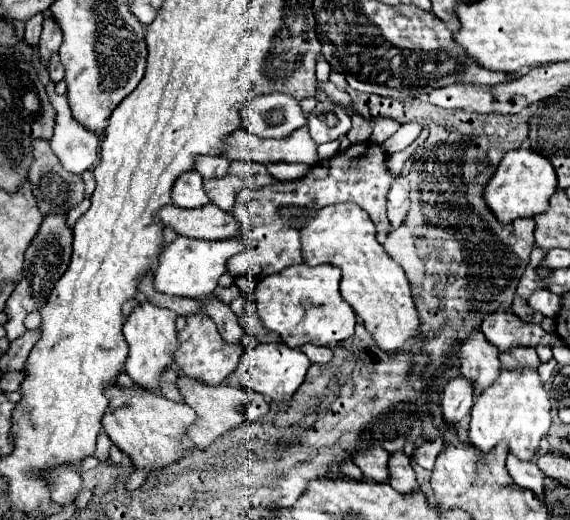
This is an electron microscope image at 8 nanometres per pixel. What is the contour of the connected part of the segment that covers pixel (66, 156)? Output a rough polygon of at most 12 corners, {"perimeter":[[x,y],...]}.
{"perimeter":[[46,85],[56,109],[50,147],[70,173],[92,169],[98,137],[74,123],[66,97]]}

